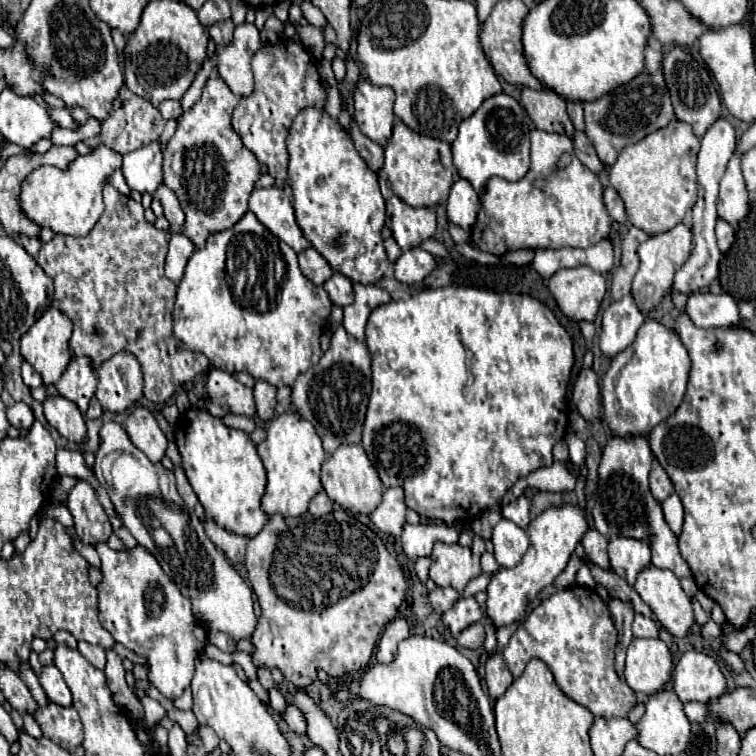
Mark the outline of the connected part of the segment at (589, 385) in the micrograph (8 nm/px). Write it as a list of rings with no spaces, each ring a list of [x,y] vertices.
[[[582,368],[574,386],[572,386],[572,402],[586,422],[592,422],[600,412],[600,388],[598,378],[590,368]]]

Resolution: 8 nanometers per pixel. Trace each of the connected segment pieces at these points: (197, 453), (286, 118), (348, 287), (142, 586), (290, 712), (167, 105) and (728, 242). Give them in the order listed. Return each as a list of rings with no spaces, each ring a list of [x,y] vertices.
[[[190,408],[180,416],[174,438],[182,456],[182,468],[206,516],[234,534],[248,538],[258,534],[268,520],[260,508],[260,498],[266,488],[266,470],[250,436],[244,430],[224,426],[224,422],[208,410]]]
[[[278,42],[266,44],[252,58],[254,92],[242,98],[232,114],[232,128],[242,138],[244,146],[254,152],[260,164],[268,166],[268,172],[276,178],[278,188],[286,188],[286,134],[294,116],[306,108],[324,108],[326,92],[320,82],[320,74],[310,54],[302,44]]]
[[[334,272],[326,282],[324,282],[324,290],[328,292],[330,300],[334,306],[348,306],[352,304],[354,300],[354,294],[352,294],[352,282],[340,274],[340,272]]]
[[[96,544],[102,558],[102,582],[98,586],[98,610],[102,626],[124,648],[146,658],[148,682],[168,700],[182,696],[194,674],[194,658],[202,652],[204,626],[190,610],[190,600],[180,594],[174,582],[162,572],[158,560],[142,546],[114,552],[106,544]]]
[[[288,704],[286,714],[284,714],[284,720],[288,722],[288,726],[290,726],[296,734],[300,734],[300,736],[304,736],[304,734],[306,734],[306,732],[300,728],[300,714],[298,714],[298,710],[296,710],[292,704]]]
[[[164,100],[160,106],[158,106],[160,114],[164,120],[170,120],[170,118],[178,118],[182,114],[180,110],[180,102],[178,100]]]
[[[718,220],[718,224],[716,224],[716,238],[718,238],[720,252],[726,252],[732,246],[732,242],[734,242],[734,228],[728,222]]]

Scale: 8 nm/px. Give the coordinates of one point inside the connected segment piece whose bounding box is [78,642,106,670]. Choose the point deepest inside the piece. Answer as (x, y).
(95, 654)

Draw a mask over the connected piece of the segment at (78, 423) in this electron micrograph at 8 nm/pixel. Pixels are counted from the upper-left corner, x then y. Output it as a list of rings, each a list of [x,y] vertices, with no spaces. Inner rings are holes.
[[[48,396],[44,400],[44,416],[48,424],[60,432],[60,436],[78,444],[84,440],[86,436],[84,416],[70,400],[62,396]]]

